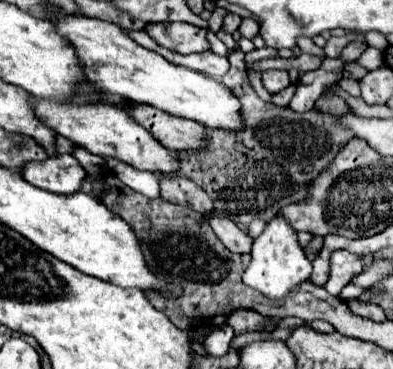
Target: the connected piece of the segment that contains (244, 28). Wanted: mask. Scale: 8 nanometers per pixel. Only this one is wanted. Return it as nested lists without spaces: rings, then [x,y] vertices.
[[[244,18],[238,30],[240,30],[240,34],[242,34],[244,38],[254,40],[254,38],[258,36],[258,22],[256,22],[256,20],[252,20],[252,18]]]

